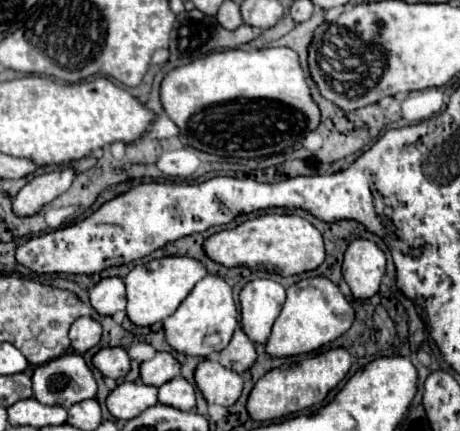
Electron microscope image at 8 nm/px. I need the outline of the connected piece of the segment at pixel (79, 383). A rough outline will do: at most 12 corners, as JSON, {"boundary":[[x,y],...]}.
{"boundary":[[66,353],[32,375],[34,399],[64,405],[96,397],[92,371]]}

